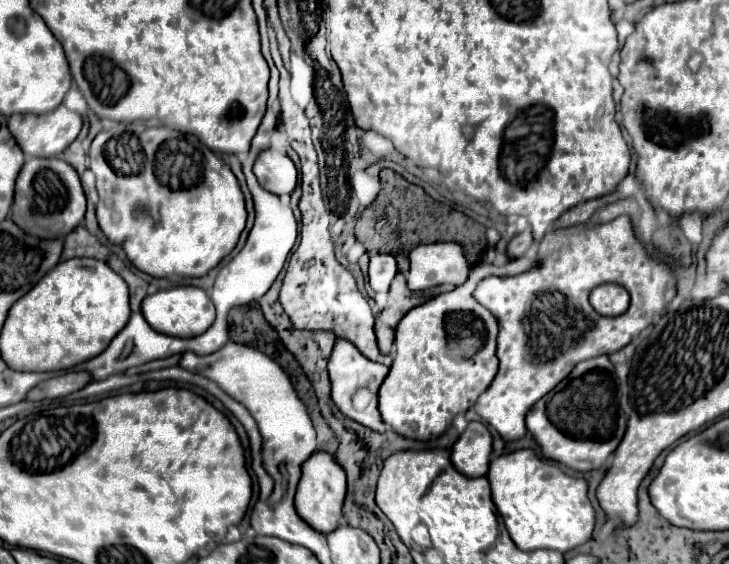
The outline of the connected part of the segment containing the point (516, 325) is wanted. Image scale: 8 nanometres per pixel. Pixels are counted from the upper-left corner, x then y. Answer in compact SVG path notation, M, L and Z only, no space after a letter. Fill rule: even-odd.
M622 215L604 225L574 225L568 229L556 229L556 231L546 233L546 237L538 243L536 265L532 269L528 269L520 275L486 277L478 283L478 287L474 289L472 295L482 307L486 307L498 319L498 325L500 325L498 353L496 353L500 359L500 369L498 369L494 381L490 383L490 387L478 397L478 401L474 403L472 409L488 425L492 425L504 441L514 441L526 433L524 417L526 417L528 409L538 399L542 399L548 391L552 391L564 377L568 377L568 373L576 367L576 363L580 363L584 359L592 359L596 355L616 353L622 347L626 347L634 337L638 337L652 323L654 315L658 315L674 299L676 279L666 265L662 265L646 255L644 247L638 243L638 239L634 235L630 217ZM602 283L618 283L618 285L626 287L626 291L630 293L630 307L626 313L622 313L618 317L604 317L594 311L594 307L588 301L588 295L594 287L598 287ZM544 293L550 293L550 295L560 293L566 301L566 309L572 311L572 307L574 307L582 315L578 317L578 315L570 315L568 311L560 311L560 309L556 309L556 311L544 309L544 331L542 331L542 323L538 323L536 299L542 297Z

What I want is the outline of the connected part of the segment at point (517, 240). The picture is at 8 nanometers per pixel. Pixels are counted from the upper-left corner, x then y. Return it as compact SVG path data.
M528 227L526 231L522 231L520 235L516 235L510 243L508 243L508 255L512 257L522 257L530 247L532 247L532 229Z

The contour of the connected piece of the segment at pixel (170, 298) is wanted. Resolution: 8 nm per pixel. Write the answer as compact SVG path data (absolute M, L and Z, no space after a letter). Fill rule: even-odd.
M174 287L148 295L142 301L142 313L152 329L174 337L196 337L198 333L204 333L214 323L216 317L210 297L198 287ZM190 315L198 315L198 317L190 317Z

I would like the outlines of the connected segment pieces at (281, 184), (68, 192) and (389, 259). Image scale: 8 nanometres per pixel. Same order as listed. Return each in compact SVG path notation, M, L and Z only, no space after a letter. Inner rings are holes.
M274 149L260 153L254 165L256 179L264 189L276 195L290 195L296 189L296 167L288 155Z
M32 157L24 163L18 179L16 179L16 193L10 217L32 235L40 239L52 237L66 237L74 227L78 227L86 213L86 197L78 179L78 173L58 157L42 159Z
M370 253L370 267L368 267L368 279L374 293L386 293L394 275L396 275L396 259L386 253Z

